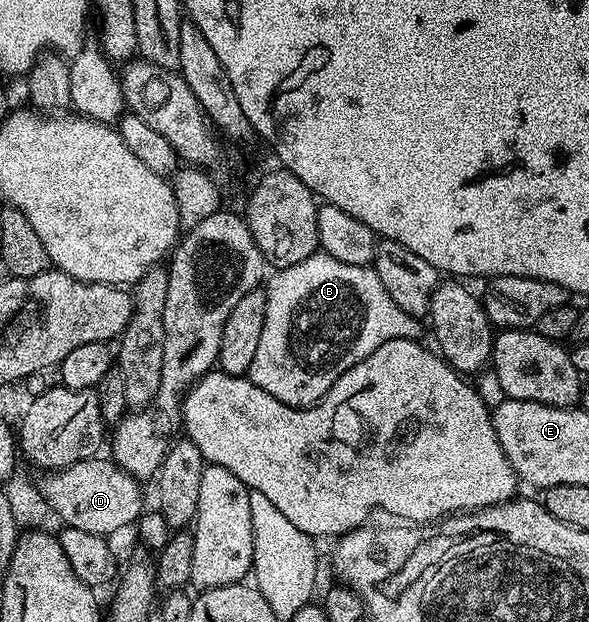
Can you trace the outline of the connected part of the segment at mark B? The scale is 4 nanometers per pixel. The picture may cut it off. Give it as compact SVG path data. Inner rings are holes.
M317 253L306 257L306 261L298 261L298 265L279 268L275 274L266 283L266 325L262 325L262 337L254 361L250 361L247 378L286 405L299 407L317 403L346 369L374 353L378 345L391 339L419 336L421 320L402 313L402 309L394 305L390 293L386 293L386 285L382 285L371 266L346 265L346 261L338 261L338 257Z

